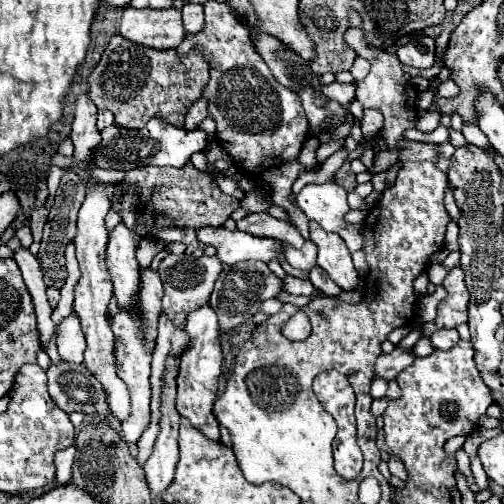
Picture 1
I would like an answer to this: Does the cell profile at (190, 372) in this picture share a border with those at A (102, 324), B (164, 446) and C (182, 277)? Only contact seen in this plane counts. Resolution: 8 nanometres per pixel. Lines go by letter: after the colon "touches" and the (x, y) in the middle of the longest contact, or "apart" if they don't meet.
A: apart
B: touches (176, 390)
C: touches (192, 311)

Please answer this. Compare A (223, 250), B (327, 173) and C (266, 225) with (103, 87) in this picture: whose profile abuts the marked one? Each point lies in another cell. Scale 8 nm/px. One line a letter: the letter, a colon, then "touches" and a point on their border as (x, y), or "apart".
A: apart
B: apart
C: apart

